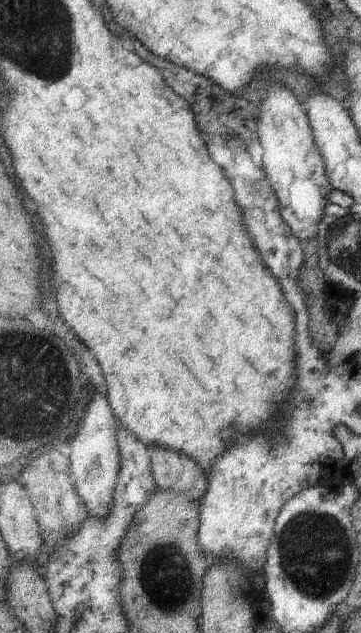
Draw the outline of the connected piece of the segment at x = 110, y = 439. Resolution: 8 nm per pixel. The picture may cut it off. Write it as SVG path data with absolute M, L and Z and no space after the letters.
M96 393L92 405L84 417L84 425L70 441L71 468L75 475L75 484L84 498L90 516L104 518L115 497L115 487L120 473L120 451L118 449L118 420L108 399Z

